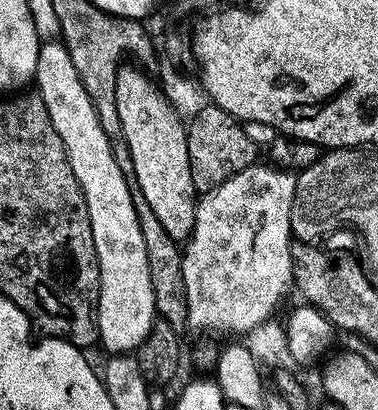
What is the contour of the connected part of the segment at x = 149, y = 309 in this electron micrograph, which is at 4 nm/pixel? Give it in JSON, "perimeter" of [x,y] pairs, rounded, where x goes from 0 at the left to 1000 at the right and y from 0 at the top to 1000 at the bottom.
{"perimeter":[[[159,102],[111,105],[98,154],[93,222],[101,234],[114,239],[114,259],[124,259],[135,307],[146,307],[146,317],[167,337],[172,373],[188,395],[188,415],[198,424],[198,434],[220,463],[220,483],[230,493],[230,512],[241,532],[241,571],[251,590],[257,646],[267,671],[262,727],[257,729],[257,817],[265,846],[278,846],[280,861],[288,863],[349,861],[373,841],[378,824],[389,824],[407,780],[418,778],[418,768],[410,717],[399,707],[399,668],[389,659],[386,602],[378,600],[368,532],[357,522],[357,502],[347,493],[347,463],[336,463],[325,415],[315,415],[315,395],[304,395],[304,376],[294,366],[283,327],[272,327],[272,307],[262,307],[251,259],[241,259],[241,239],[230,239],[230,220],[220,220],[220,200],[209,200],[209,190],[198,180],[198,159],[188,154],[188,132],[177,132],[169,107]]]}

